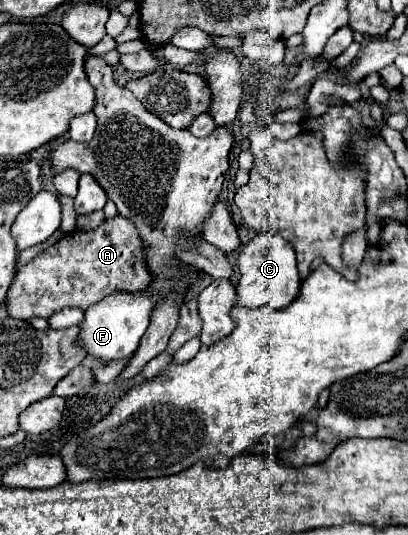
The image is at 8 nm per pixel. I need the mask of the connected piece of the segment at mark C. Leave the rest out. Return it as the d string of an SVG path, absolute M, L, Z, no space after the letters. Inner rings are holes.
M274 234L254 236L254 240L242 246L242 252L238 254L238 268L242 274L238 288L236 288L240 306L258 308L258 306L268 304L280 310L280 308L286 308L300 294L302 280L298 276L294 248L280 236L274 236Z

